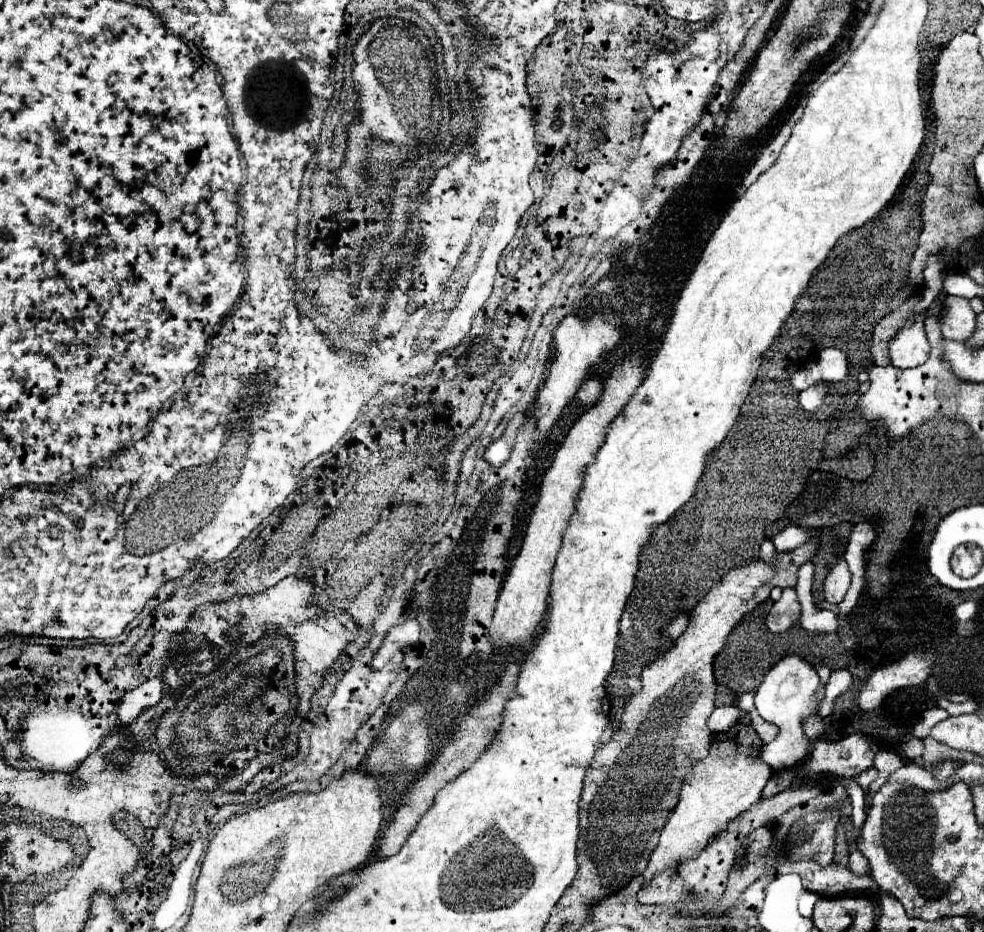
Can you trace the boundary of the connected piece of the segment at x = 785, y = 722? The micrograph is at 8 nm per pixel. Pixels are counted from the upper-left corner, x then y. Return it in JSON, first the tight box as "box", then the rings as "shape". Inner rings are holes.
{"box":[756,653,822,769],"shape":[[[792,653],[782,657],[778,663],[774,663],[774,667],[770,667],[770,671],[766,673],[762,685],[756,689],[756,709],[760,713],[760,717],[764,721],[774,723],[776,727],[780,727],[776,739],[772,743],[768,743],[762,753],[760,759],[764,763],[768,763],[772,769],[788,769],[796,763],[802,761],[802,757],[810,755],[810,737],[804,735],[802,723],[806,717],[814,715],[818,699],[816,693],[822,689],[822,681],[818,677],[818,673],[814,671],[814,667],[804,661],[800,655]]]}

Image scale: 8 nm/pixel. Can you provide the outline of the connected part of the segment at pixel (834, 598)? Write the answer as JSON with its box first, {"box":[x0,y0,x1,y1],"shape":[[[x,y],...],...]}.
{"box":[824,559,850,603],"shape":[[[842,559],[824,579],[824,597],[828,603],[840,603],[850,587],[850,571]]]}

